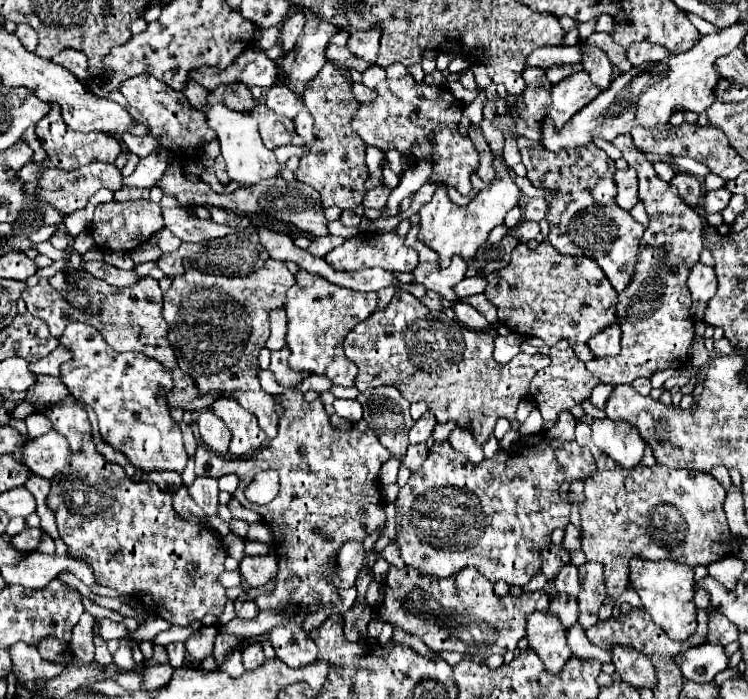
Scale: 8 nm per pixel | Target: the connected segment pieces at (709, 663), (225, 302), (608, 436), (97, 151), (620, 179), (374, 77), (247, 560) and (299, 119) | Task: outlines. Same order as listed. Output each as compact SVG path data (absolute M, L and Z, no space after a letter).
M704 643L700 647L692 647L692 651L686 651L680 659L676 659L682 675L690 681L708 683L714 681L714 677L728 669L730 657L724 653L722 645Z
M268 259L262 269L246 275L236 277L236 287L228 283L228 287L220 287L216 275L208 275L202 271L196 271L192 265L184 263L186 273L182 277L176 277L172 281L172 287L164 293L164 309L162 317L168 323L168 341L176 353L178 367L194 377L196 387L200 393L210 391L226 391L232 393L232 397L250 413L258 417L260 427L266 431L266 435L272 439L278 431L278 415L276 415L276 399L262 391L258 383L258 353L266 345L268 339L268 313L270 309L284 307L286 291L294 285L294 275L286 269L282 261Z
M606 417L594 419L590 427L596 447L608 453L620 467L632 469L642 461L646 443L634 425L626 421L612 421Z
M50 103L48 115L44 115L44 119L40 119L40 123L36 125L36 137L48 153L48 159L64 171L72 171L74 167L82 167L92 161L114 163L114 159L120 155L120 145L112 137L104 133L78 133L68 129L64 119L60 119L60 107L56 107L56 103Z
M632 169L616 171L614 173L614 183L618 187L616 203L620 207L624 207L626 211L630 211L638 203L638 179L636 179L636 173Z
M368 67L366 71L362 71L362 83L366 85L366 87L370 87L370 89L374 89L380 81L384 81L386 79L386 73L384 73L384 69L382 67Z
M246 555L240 561L238 571L250 587L262 587L264 583L268 583L276 577L278 563L276 563L276 557L272 557L272 555L264 555L264 557Z
M302 109L296 115L294 123L296 123L296 133L306 141L306 147L310 147L314 141L314 133L312 133L312 115L308 113L308 109Z

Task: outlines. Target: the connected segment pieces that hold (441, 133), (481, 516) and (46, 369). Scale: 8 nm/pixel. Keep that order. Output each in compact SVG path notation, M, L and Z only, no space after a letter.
M406 73L401 79L384 81L376 87L376 99L370 103L358 105L358 115L351 122L353 130L364 140L366 145L374 145L380 151L388 151L390 145L396 147L400 155L412 155L416 161L432 159L432 183L446 183L460 191L462 195L468 195L472 191L470 177L478 171L478 155L470 141L470 137L460 133L460 115L462 115L462 101L452 95L452 91L446 85L426 85L416 83L412 75Z
M562 411L556 425L540 435L530 435L530 437L520 437L516 443L514 443L514 449L500 449L496 453L496 458L485 458L480 463L472 463L468 461L464 455L459 451L454 451L448 441L444 443L434 443L432 449L430 449L430 455L428 459L412 473L412 477L408 479L408 483L404 487L400 487L400 493L396 497L396 545L400 547L400 557L402 561L408 565L408 567L416 567L422 575L432 575L432 577L452 577L456 575L458 571L462 571L464 567L476 567L488 581L492 583L498 583L498 581L506 581L508 585L524 585L528 583L528 579L532 579L532 575L536 575L540 571L540 547L544 547L544 543L550 543L550 533L556 529L556 527L564 527L570 519L570 507L568 503L564 503L558 495L558 489L564 481L576 481L576 479L588 479L594 471L596 471L596 463L594 463L594 457L588 449L582 449L578 443L576 443L576 437L574 437L574 427L576 427L576 419L570 411Z
M60 345L60 347L56 347L50 355L42 357L42 359L36 361L36 363L32 363L30 369L32 369L36 375L52 375L52 377L58 377L58 375L60 375L60 365L66 363L66 361L70 361L70 359L72 359L72 353L68 353L68 351L64 349L64 345Z

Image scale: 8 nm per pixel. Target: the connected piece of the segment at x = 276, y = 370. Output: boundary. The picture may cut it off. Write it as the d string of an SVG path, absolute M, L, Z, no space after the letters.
M282 347L280 351L272 353L272 363L270 363L270 367L268 367L268 369L274 373L276 383L282 385L282 387L294 387L294 385L298 385L302 379L308 377L308 373L306 373L306 375L304 375L304 373L296 373L296 371L290 369L288 361L286 361L286 363L282 361L282 357L288 357L288 355L290 355L288 347Z

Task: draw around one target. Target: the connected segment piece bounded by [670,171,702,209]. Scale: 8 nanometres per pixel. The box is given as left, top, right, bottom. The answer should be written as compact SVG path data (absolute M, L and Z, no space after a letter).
M680 171L672 181L670 181L684 203L688 203L688 207L698 207L698 201L700 201L700 195L702 195L702 189L700 189L700 181L698 177L694 177L692 173L686 173L686 171Z

